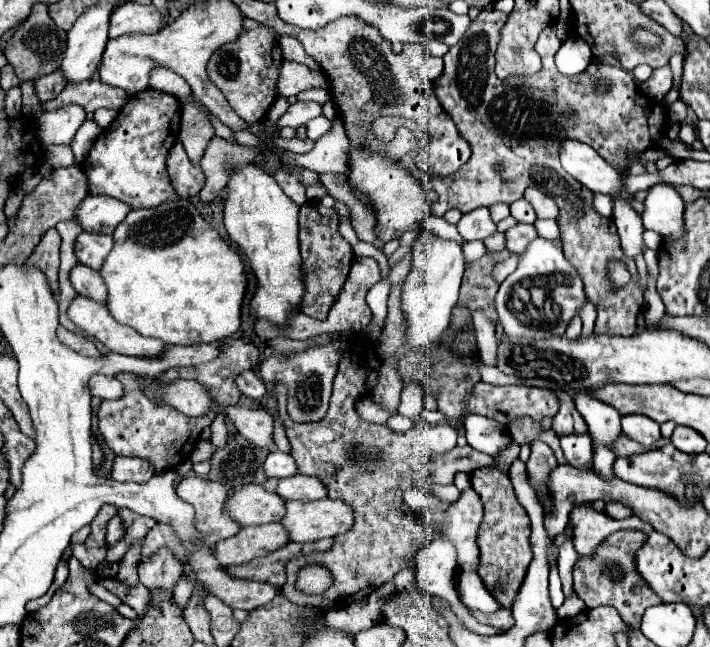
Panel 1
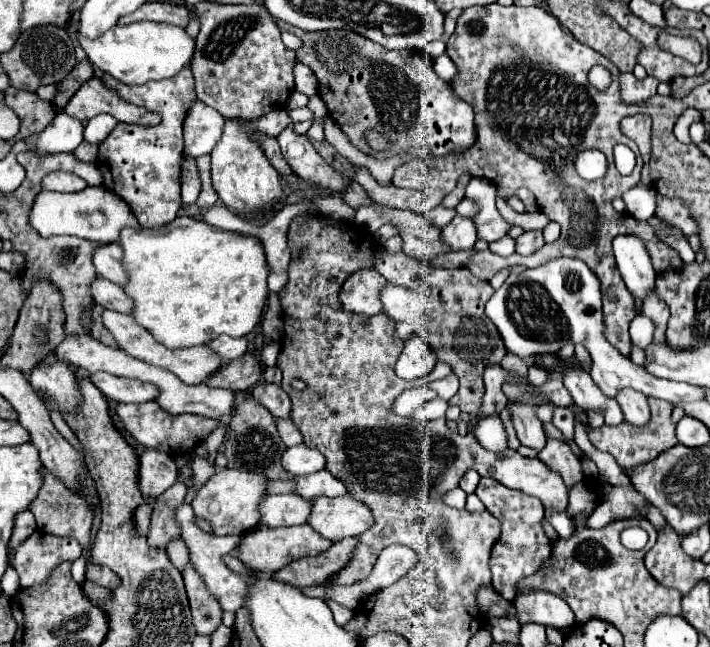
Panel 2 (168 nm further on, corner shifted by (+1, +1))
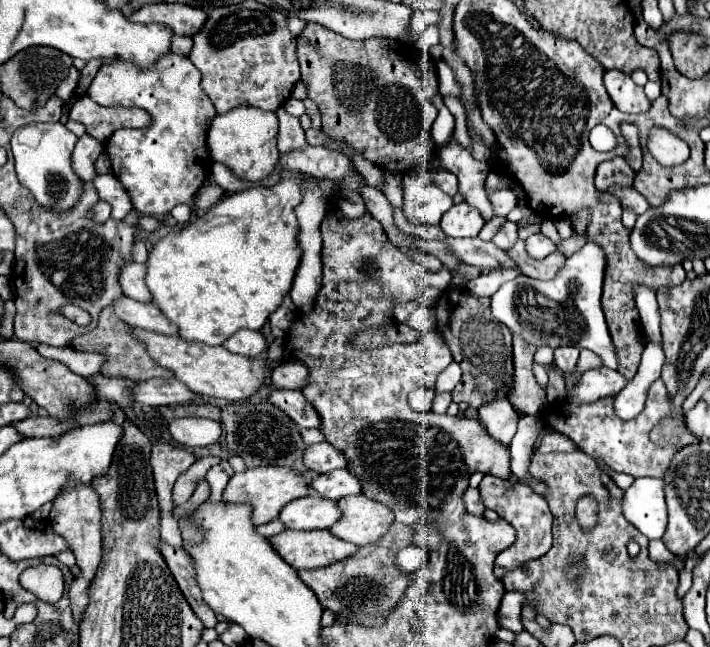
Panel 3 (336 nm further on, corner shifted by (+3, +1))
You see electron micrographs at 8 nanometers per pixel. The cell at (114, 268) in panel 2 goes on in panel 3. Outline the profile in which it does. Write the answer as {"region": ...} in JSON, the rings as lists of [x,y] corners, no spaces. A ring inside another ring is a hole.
{"region":[[[126,263],[120,273],[120,285],[124,295],[140,301],[140,303],[152,303],[152,293],[148,291],[144,283],[144,265],[142,263]]]}

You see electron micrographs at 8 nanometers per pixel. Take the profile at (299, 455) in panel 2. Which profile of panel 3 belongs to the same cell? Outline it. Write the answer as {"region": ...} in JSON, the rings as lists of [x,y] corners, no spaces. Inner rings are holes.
{"region":[[[316,443],[310,445],[304,451],[304,465],[308,469],[320,471],[320,473],[328,473],[334,469],[342,469],[348,465],[348,461],[344,459],[344,455],[340,455],[340,451],[336,451],[336,447],[332,447],[330,443]]]}

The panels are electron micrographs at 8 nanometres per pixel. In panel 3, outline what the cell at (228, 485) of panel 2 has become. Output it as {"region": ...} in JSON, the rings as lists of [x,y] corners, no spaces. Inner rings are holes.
{"region":[[[268,465],[268,467],[256,467],[256,469],[248,469],[244,473],[236,473],[228,481],[222,499],[228,503],[250,503],[254,507],[252,521],[256,525],[264,525],[264,523],[276,519],[286,503],[300,499],[300,497],[306,497],[308,493],[310,493],[308,481],[298,471],[292,471],[290,467]]]}

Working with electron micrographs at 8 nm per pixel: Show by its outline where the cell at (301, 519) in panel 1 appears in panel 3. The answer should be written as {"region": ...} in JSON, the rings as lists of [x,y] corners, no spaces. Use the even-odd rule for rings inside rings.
{"region":[[[364,495],[344,497],[338,505],[342,509],[342,519],[330,527],[330,533],[360,547],[380,541],[394,523],[390,507]]]}

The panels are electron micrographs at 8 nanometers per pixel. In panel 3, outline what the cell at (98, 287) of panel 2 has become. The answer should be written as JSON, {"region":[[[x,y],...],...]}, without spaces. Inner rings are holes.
{"region":[[[122,297],[114,301],[114,311],[120,319],[124,319],[130,327],[140,327],[146,331],[156,331],[162,335],[176,337],[176,327],[164,319],[162,311],[156,305],[144,305],[130,297]]]}

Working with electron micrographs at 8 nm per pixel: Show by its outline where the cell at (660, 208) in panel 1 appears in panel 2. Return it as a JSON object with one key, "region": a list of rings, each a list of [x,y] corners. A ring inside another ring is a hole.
{"region":[[[658,217],[658,221],[660,221],[660,225],[658,225],[658,229],[656,229],[658,239],[660,239],[662,243],[666,243],[668,247],[676,249],[676,251],[680,253],[682,261],[686,261],[686,263],[694,261],[694,251],[692,251],[690,243],[688,243],[688,237],[682,233],[682,229],[678,229],[676,225],[672,225],[670,221],[664,221],[664,219],[660,219],[660,217]]]}

